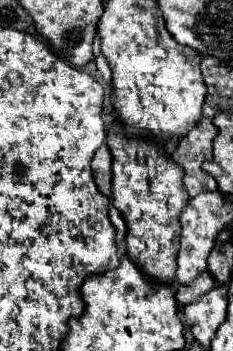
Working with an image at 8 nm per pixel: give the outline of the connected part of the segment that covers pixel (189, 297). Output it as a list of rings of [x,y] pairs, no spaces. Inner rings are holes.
[[[202,272],[196,280],[192,280],[190,284],[178,284],[176,286],[176,302],[178,302],[178,308],[184,308],[188,304],[194,304],[196,300],[200,300],[202,294],[206,294],[210,288],[214,288],[216,282],[214,278],[210,276],[210,272]]]

